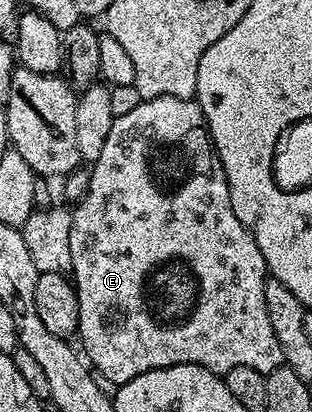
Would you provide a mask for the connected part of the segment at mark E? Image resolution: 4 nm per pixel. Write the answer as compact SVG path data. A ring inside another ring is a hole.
M145 99L137 105L137 109L124 115L116 115L113 129L109 129L109 141L105 141L105 149L101 149L101 157L97 157L97 161L90 164L87 191L74 207L70 212L69 244L72 267L69 275L75 284L79 302L77 339L83 342L81 351L86 362L104 380L107 378L112 385L128 383L141 373L182 363L201 365L216 373L224 373L237 365L249 366L264 373L284 366L281 345L277 345L277 333L273 333L273 325L269 325L269 313L265 310L265 285L269 278L265 257L261 257L257 241L247 232L245 225L237 221L237 213L233 213L233 201L229 197L223 162L215 151L215 144L212 143L211 133L207 129L207 119L195 99Z

